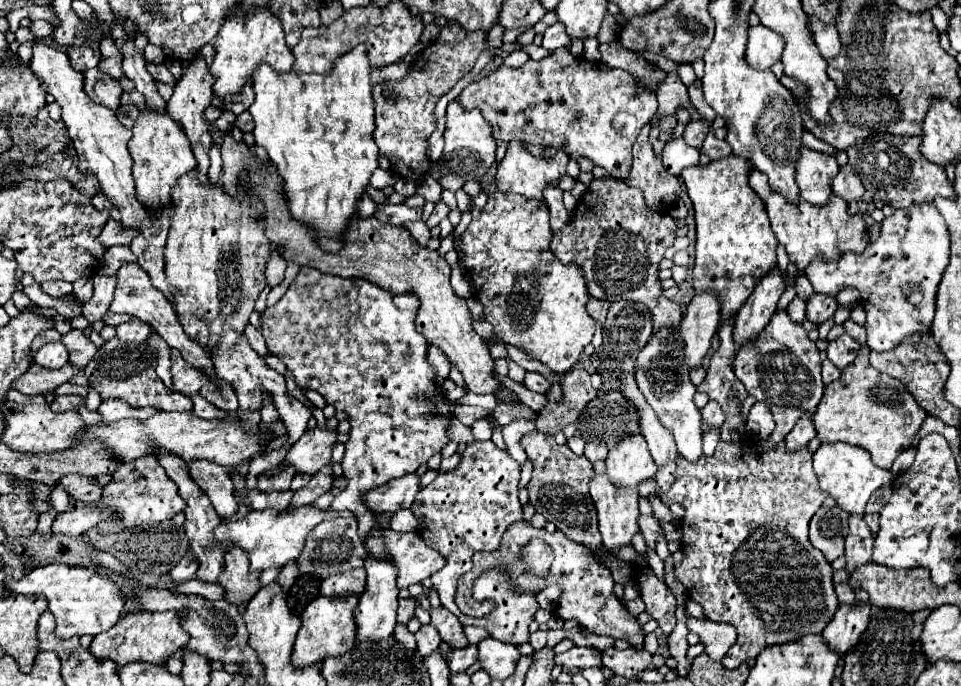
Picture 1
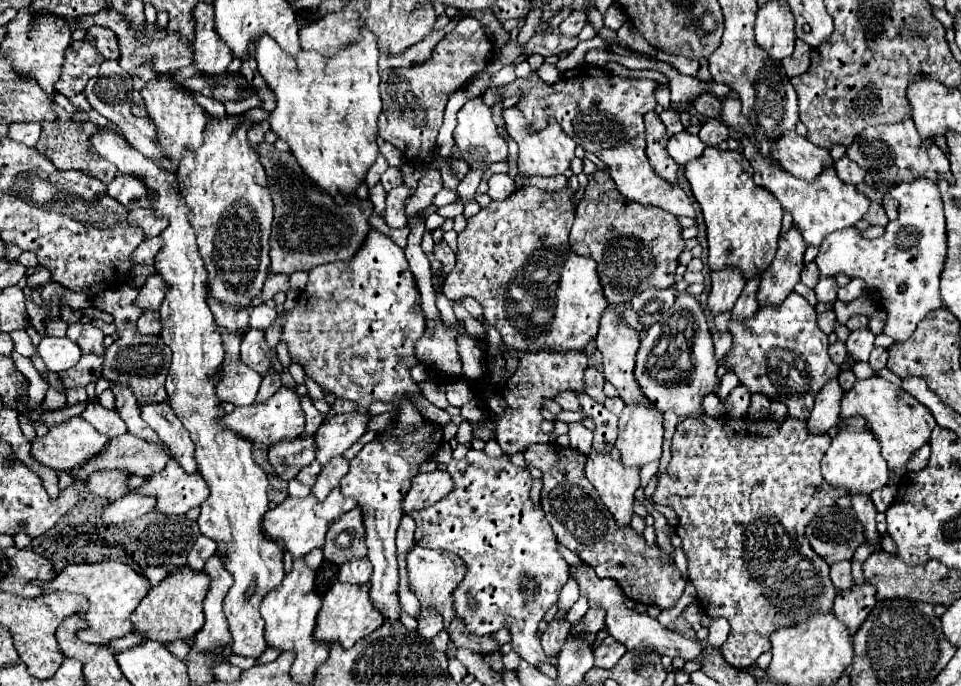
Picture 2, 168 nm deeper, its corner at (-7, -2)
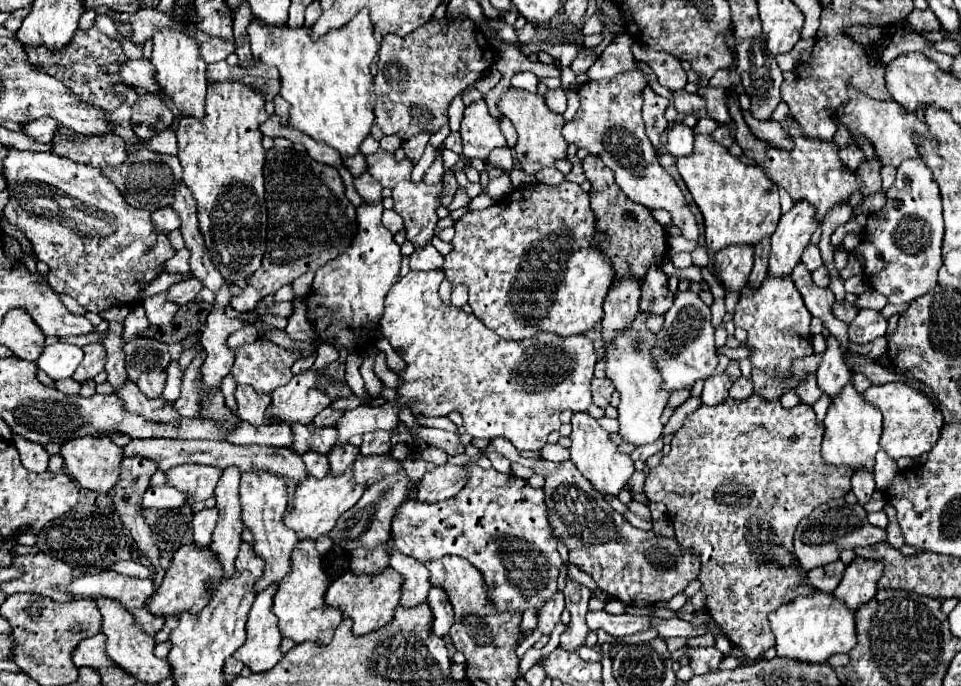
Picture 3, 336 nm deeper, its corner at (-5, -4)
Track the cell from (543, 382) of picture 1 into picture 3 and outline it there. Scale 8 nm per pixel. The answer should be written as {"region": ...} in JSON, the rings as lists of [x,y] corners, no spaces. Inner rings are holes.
{"region":[[[574,412],[572,416],[572,446],[570,446],[570,460],[576,464],[580,474],[600,492],[618,496],[622,488],[626,488],[630,476],[634,474],[634,462],[628,454],[622,454],[616,444],[610,442],[610,434],[588,414],[588,412]]]}

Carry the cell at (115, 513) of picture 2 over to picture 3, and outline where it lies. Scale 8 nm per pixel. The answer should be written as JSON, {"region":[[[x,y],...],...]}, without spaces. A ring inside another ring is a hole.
{"region":[[[152,486],[142,498],[142,510],[148,510],[148,508],[154,508],[154,510],[174,508],[174,506],[182,506],[184,500],[186,500],[184,494],[178,492],[172,486]]]}

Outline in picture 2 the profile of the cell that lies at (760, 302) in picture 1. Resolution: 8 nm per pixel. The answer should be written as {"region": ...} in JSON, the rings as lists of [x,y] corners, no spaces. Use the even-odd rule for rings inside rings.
{"region":[[[792,226],[784,234],[780,234],[776,256],[770,262],[770,266],[764,270],[762,282],[760,282],[760,288],[758,288],[758,304],[760,306],[766,306],[768,302],[776,306],[794,290],[796,282],[800,280],[800,272],[804,268],[804,252],[806,252],[806,244],[804,244],[804,238],[802,238],[802,234],[800,234],[800,230],[796,226]]]}

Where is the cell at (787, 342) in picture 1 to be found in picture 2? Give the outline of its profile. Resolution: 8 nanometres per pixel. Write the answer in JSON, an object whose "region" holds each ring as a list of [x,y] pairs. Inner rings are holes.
{"region":[[[790,292],[788,300],[778,306],[760,306],[758,312],[744,322],[730,318],[728,332],[734,342],[722,358],[722,364],[738,374],[740,382],[752,392],[784,402],[788,414],[800,420],[808,420],[822,384],[840,374],[840,368],[828,356],[828,336],[816,324],[816,310],[796,292]]]}

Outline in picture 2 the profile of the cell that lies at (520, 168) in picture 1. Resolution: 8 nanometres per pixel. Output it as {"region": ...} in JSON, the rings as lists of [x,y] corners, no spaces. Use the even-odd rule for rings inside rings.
{"region":[[[506,108],[502,112],[502,118],[506,122],[508,134],[518,142],[520,146],[520,154],[518,154],[518,174],[522,176],[554,176],[554,174],[562,174],[564,170],[568,170],[570,160],[574,158],[574,148],[576,142],[562,132],[560,124],[556,120],[548,120],[548,126],[534,132],[530,128],[530,122],[524,118],[524,114],[518,108]]]}

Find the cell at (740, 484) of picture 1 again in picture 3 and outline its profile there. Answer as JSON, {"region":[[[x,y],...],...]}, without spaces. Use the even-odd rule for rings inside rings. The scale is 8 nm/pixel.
{"region":[[[752,394],[744,402],[728,398],[724,404],[708,408],[708,416],[706,404],[702,404],[684,420],[672,438],[672,450],[648,472],[644,492],[650,502],[666,504],[678,544],[684,552],[700,558],[702,570],[698,582],[702,584],[700,592],[706,596],[706,610],[712,620],[728,634],[732,646],[742,650],[744,662],[756,662],[774,646],[774,634],[768,624],[770,612],[794,602],[798,596],[816,592],[806,582],[806,570],[794,562],[794,530],[822,502],[842,498],[850,492],[852,470],[824,464],[820,456],[824,428],[816,422],[812,406],[798,404],[786,410],[778,400],[766,402]]]}

